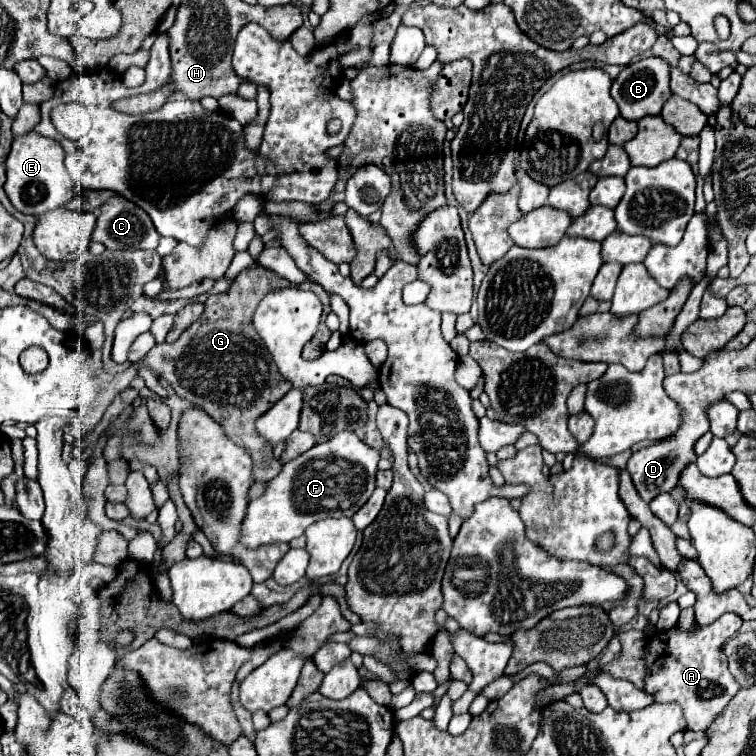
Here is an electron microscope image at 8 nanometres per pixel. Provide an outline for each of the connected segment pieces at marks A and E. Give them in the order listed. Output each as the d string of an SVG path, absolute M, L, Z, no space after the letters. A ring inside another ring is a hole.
M684 609L678 619L678 627L656 633L644 647L646 661L646 693L654 695L658 703L680 703L684 717L692 731L706 731L712 721L722 715L730 699L740 691L738 681L730 675L722 643L738 633L742 619L734 613L722 615L718 621L706 627L698 627L694 609ZM672 637L672 659L666 657L666 645Z
M38 133L14 137L12 151L6 157L6 173L8 179L4 183L4 191L12 205L26 215L38 217L46 211L58 209L74 195L74 181L64 165L64 149L54 139L42 137Z

